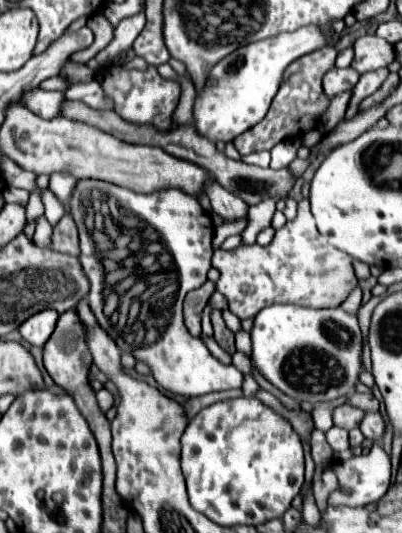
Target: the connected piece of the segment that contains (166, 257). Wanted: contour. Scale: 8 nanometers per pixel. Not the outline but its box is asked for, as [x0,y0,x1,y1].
[71,180,243,396]

